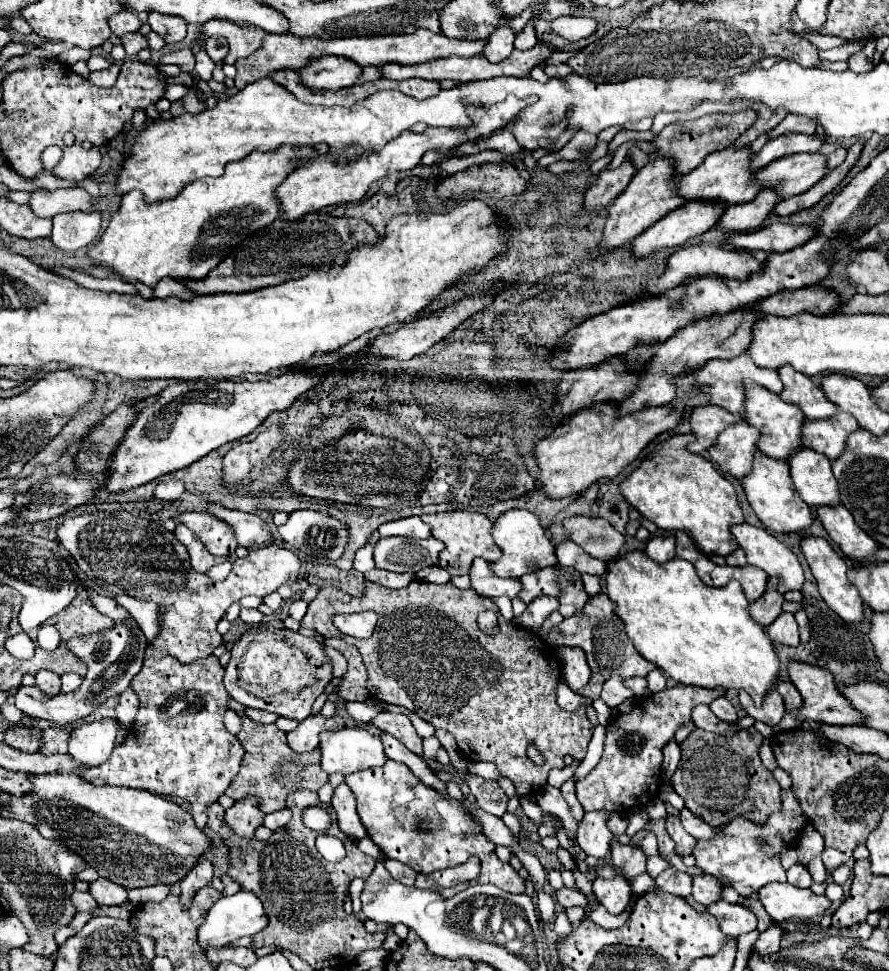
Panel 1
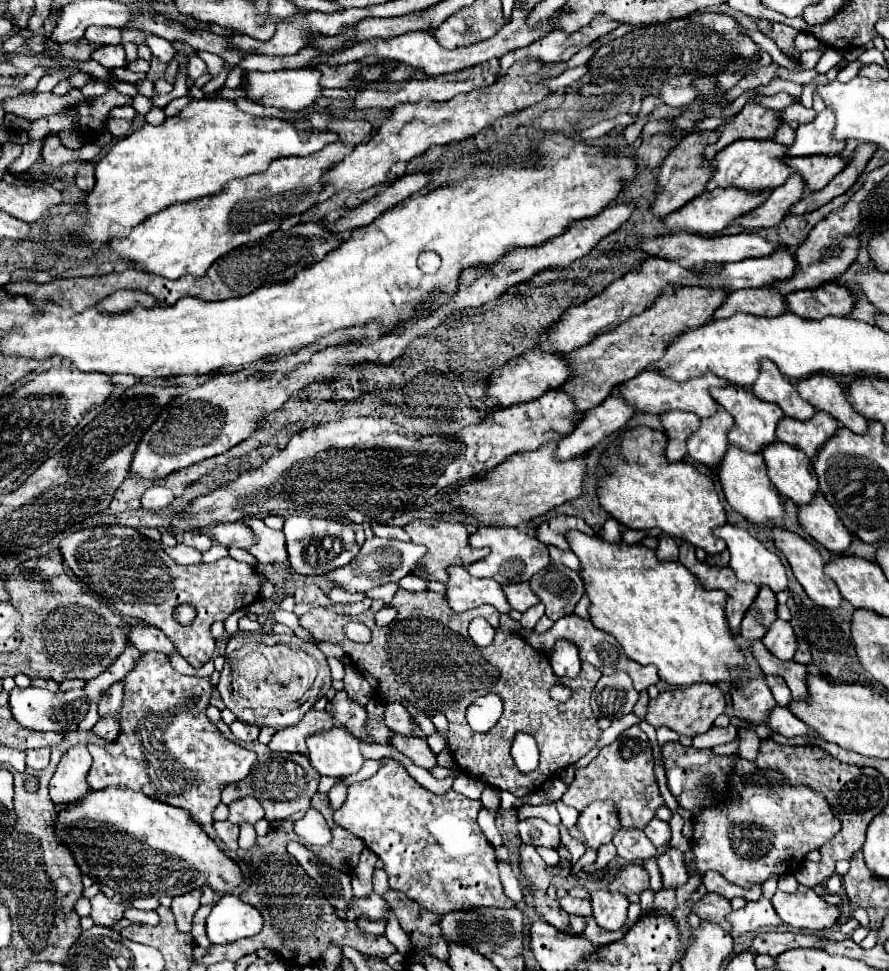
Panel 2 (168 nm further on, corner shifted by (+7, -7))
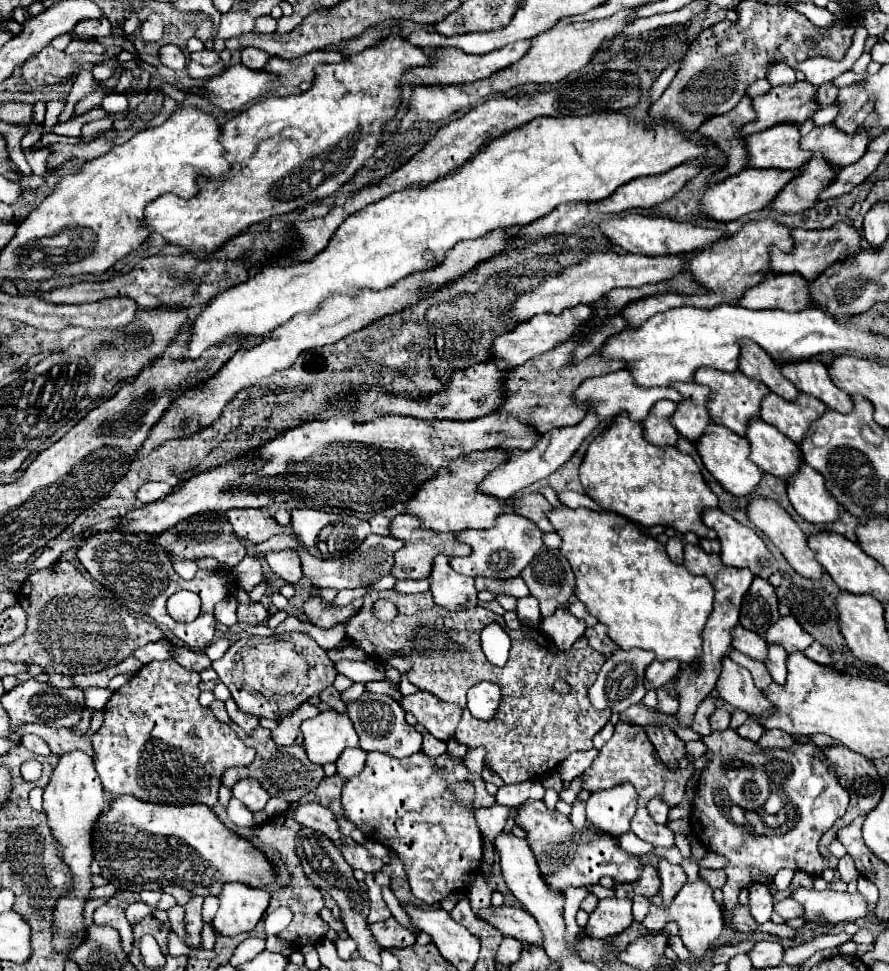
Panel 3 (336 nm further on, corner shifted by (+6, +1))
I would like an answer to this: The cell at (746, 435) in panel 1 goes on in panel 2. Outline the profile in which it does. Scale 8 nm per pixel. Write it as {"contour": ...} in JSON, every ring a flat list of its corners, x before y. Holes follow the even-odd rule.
{"contour":[[718,407,718,411,706,419,700,419,698,429,694,435,686,439,688,445,688,455,706,467,716,467,726,449,730,447,728,443,728,429,734,425,734,419,726,409]]}

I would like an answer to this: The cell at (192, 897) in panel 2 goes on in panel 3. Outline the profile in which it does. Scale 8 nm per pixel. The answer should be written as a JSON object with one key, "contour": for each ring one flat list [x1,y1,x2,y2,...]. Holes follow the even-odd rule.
{"contour":[[195,895,183,905,183,909,185,909,185,931,187,931,187,945,189,947,201,947,201,943,199,943,199,935,201,935,201,927,203,927,201,905,203,905,203,899,199,899]]}

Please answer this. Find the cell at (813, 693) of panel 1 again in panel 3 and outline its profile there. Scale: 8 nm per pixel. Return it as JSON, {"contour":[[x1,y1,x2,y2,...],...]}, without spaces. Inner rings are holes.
{"contour":[[737,625,733,629,733,649,753,657,755,661,767,659,767,643,753,631,747,631,745,627]]}

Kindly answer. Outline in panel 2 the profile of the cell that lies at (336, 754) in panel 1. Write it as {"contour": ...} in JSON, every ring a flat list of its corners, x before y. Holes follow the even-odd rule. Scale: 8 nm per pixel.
{"contour":[[332,727,306,737,308,759,320,775,346,777,360,771,364,757,358,739,344,727]]}

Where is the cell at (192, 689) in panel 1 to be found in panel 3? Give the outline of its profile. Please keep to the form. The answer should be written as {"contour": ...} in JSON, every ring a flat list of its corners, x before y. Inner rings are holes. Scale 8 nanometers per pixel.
{"contour":[[165,659,143,665,129,683,125,683,111,695,103,711,103,725,99,727,99,731,89,735,95,751,95,771,107,791,111,791,113,795,131,793,137,799,151,803,203,803,207,807,213,807,217,803,217,791,221,787,221,773,229,767,247,767,253,763,255,749,247,747,227,723,221,723,211,709,199,703,199,683,199,673,185,671,173,659]]}

